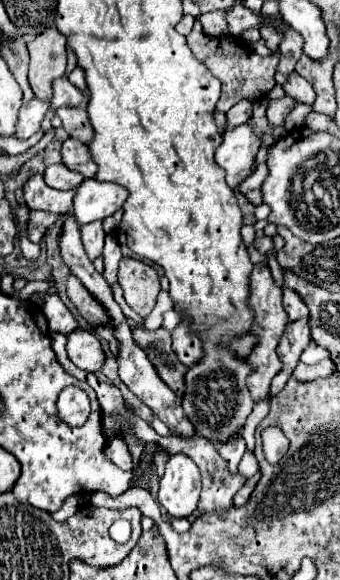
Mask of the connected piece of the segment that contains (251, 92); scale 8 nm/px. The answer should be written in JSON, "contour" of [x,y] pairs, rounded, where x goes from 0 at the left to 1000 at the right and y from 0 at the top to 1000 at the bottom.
{"contour":[[[576,38],[576,48],[565,52],[559,66],[553,66],[559,83],[571,86],[576,100],[588,100],[600,107],[600,114],[612,114],[612,121],[653,141],[653,166],[641,172],[635,190],[641,193],[671,193],[700,172],[712,169],[765,169],[771,162],[782,162],[788,155],[806,152],[806,124],[818,114],[818,93],[800,97],[759,97],[753,90],[741,90],[735,83],[718,83],[712,69],[700,66],[618,66],[600,62],[588,52],[588,41]]]}

